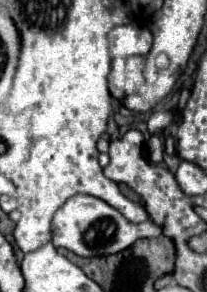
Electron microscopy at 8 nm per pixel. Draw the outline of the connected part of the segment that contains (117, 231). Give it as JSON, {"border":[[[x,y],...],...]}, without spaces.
{"border":[[[78,193],[70,197],[52,219],[52,243],[54,247],[64,247],[80,257],[94,257],[94,255],[112,255],[128,249],[140,237],[158,237],[162,229],[152,223],[150,219],[144,223],[130,223],[118,209],[108,205],[106,201]]]}

